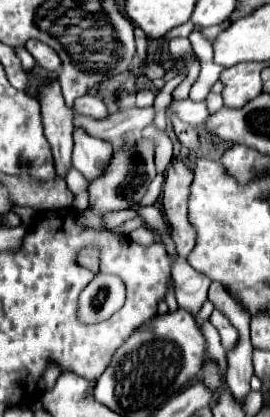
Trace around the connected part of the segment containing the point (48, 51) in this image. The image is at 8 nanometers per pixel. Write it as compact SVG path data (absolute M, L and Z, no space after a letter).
M28 40L28 42L26 42L26 50L36 58L36 62L38 62L42 68L46 68L46 70L50 70L50 72L54 72L54 70L60 68L60 58L58 58L58 54L56 54L50 46L46 46L44 42Z

